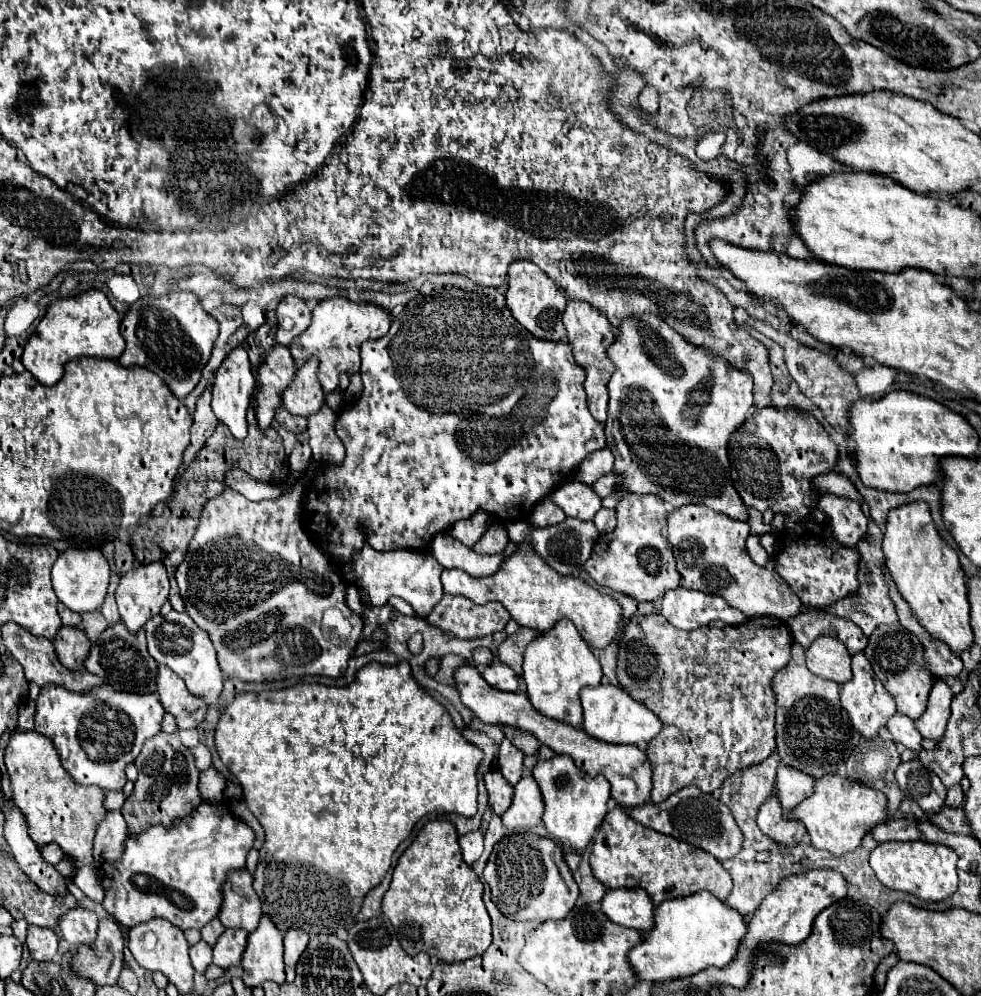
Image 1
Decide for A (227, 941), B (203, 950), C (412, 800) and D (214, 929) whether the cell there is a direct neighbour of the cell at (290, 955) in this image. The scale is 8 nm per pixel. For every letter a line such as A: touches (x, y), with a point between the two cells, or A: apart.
A: apart
B: apart
C: touches (297, 928)
D: apart

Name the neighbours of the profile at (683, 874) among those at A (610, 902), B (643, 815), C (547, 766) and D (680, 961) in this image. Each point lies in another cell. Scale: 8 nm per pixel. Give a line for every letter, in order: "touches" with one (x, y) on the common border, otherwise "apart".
A: touches (635, 887)
B: touches (669, 835)
C: touches (597, 829)
D: touches (692, 894)

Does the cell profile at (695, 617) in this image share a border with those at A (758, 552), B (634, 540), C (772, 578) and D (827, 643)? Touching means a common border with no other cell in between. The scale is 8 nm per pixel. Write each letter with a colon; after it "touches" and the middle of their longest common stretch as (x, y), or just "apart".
A: apart
B: touches (670, 589)
C: touches (718, 596)
D: apart

